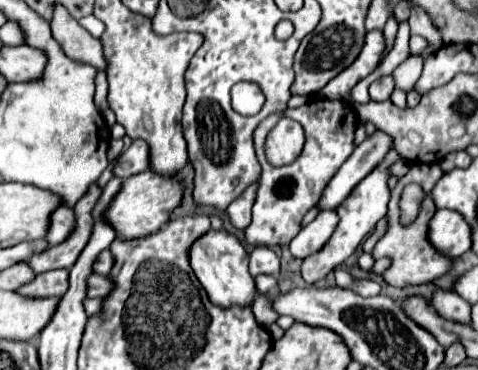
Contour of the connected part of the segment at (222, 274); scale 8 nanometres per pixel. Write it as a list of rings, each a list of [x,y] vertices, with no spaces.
[[[209,231],[203,237],[199,237],[191,251],[189,251],[189,261],[191,267],[197,275],[197,279],[201,281],[203,289],[207,291],[209,299],[219,305],[219,307],[251,307],[255,295],[257,295],[257,287],[255,287],[255,279],[249,273],[249,259],[247,259],[247,251],[243,249],[243,245],[237,241],[237,237],[233,237],[227,231]]]

